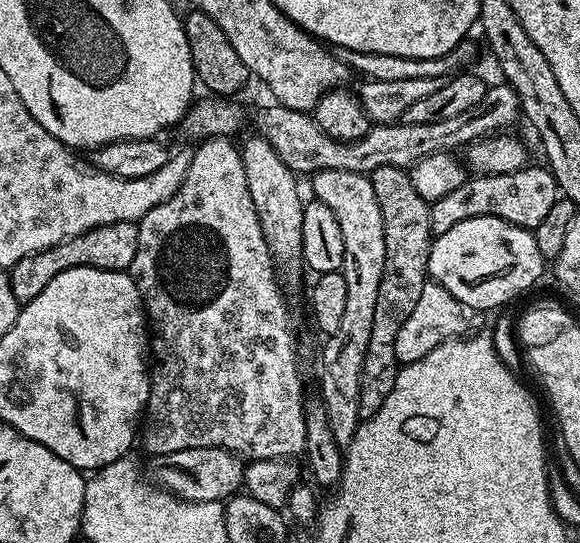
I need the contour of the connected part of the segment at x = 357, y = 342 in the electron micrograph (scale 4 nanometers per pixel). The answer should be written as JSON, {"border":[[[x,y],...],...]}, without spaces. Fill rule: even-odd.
{"border":[[[318,171],[311,176],[310,182],[313,191],[311,194],[322,201],[322,205],[330,205],[334,217],[338,217],[338,226],[342,229],[346,310],[335,333],[323,340],[318,395],[326,409],[326,419],[330,421],[334,441],[342,449],[347,449],[350,441],[354,441],[354,433],[362,422],[358,409],[358,393],[366,349],[370,349],[370,332],[374,329],[378,285],[382,281],[382,269],[386,265],[384,218],[382,209],[378,209],[378,197],[374,197],[374,185],[367,175],[349,171]]]}

